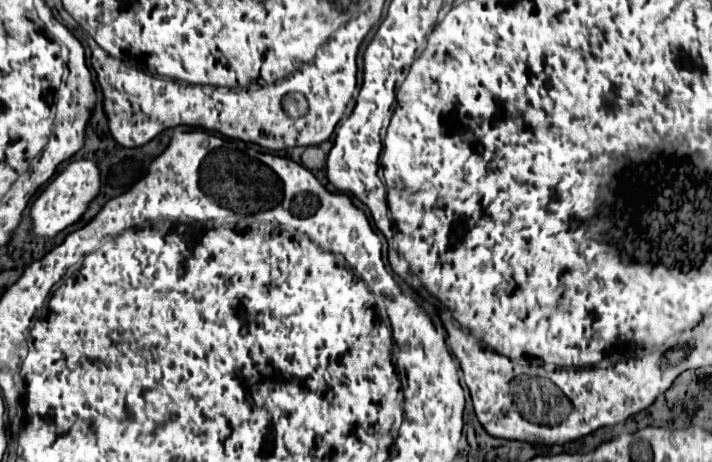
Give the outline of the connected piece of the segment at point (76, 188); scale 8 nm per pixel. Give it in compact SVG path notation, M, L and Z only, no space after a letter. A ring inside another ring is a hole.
M73 161L69 163L55 179L45 187L45 191L37 197L31 207L33 233L39 237L55 237L65 227L77 223L85 213L89 201L99 193L99 167L93 161Z

